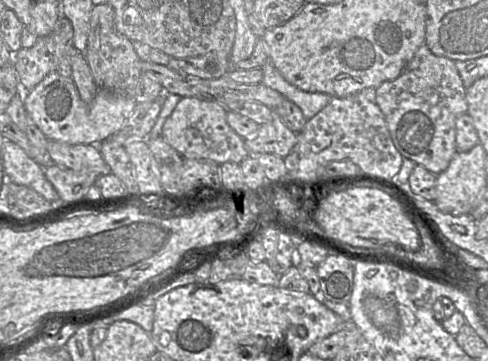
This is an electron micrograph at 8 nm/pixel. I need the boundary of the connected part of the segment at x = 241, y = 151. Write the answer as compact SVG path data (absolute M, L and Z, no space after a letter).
M195 97L181 98L164 122L162 137L183 158L209 159L218 164L240 164L250 153L245 147L244 139L227 123L227 113L225 106L217 102Z

